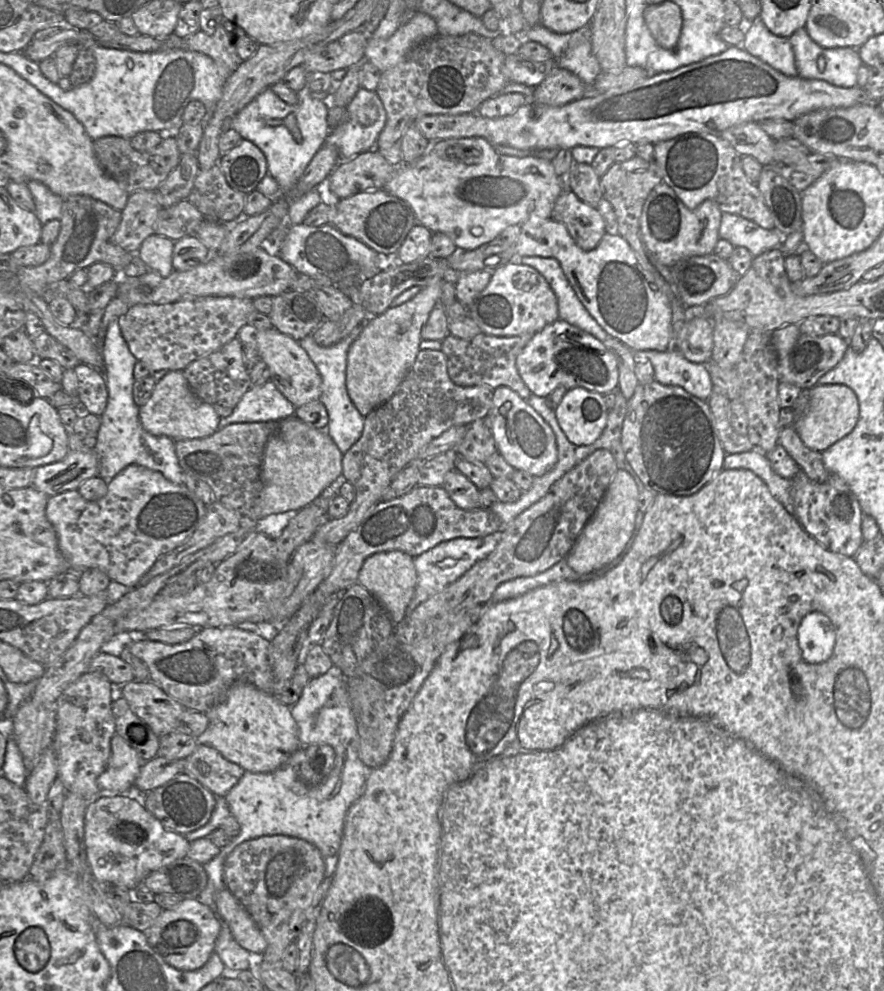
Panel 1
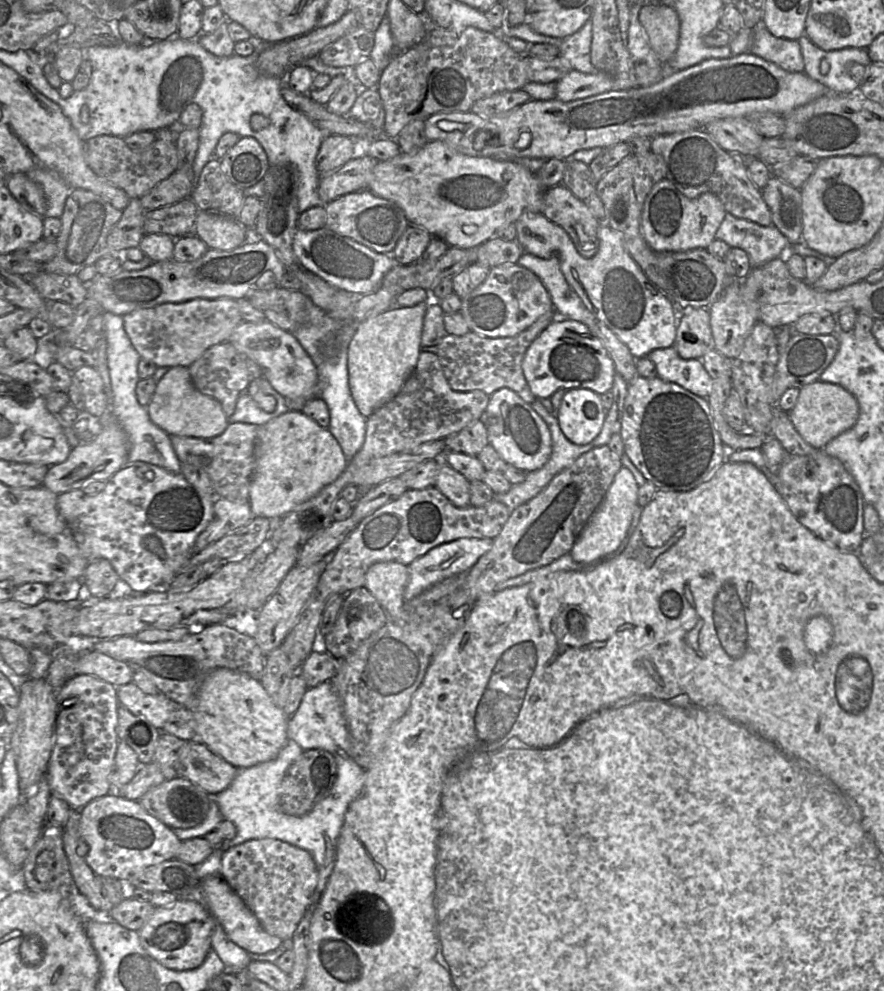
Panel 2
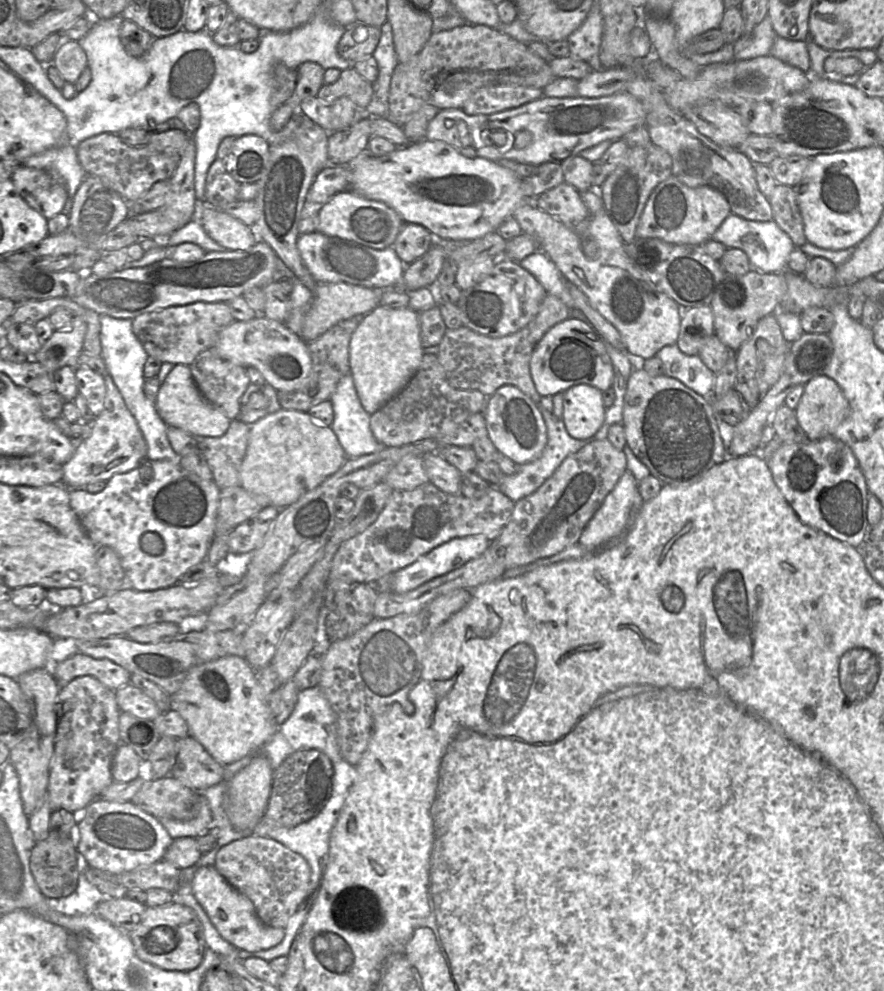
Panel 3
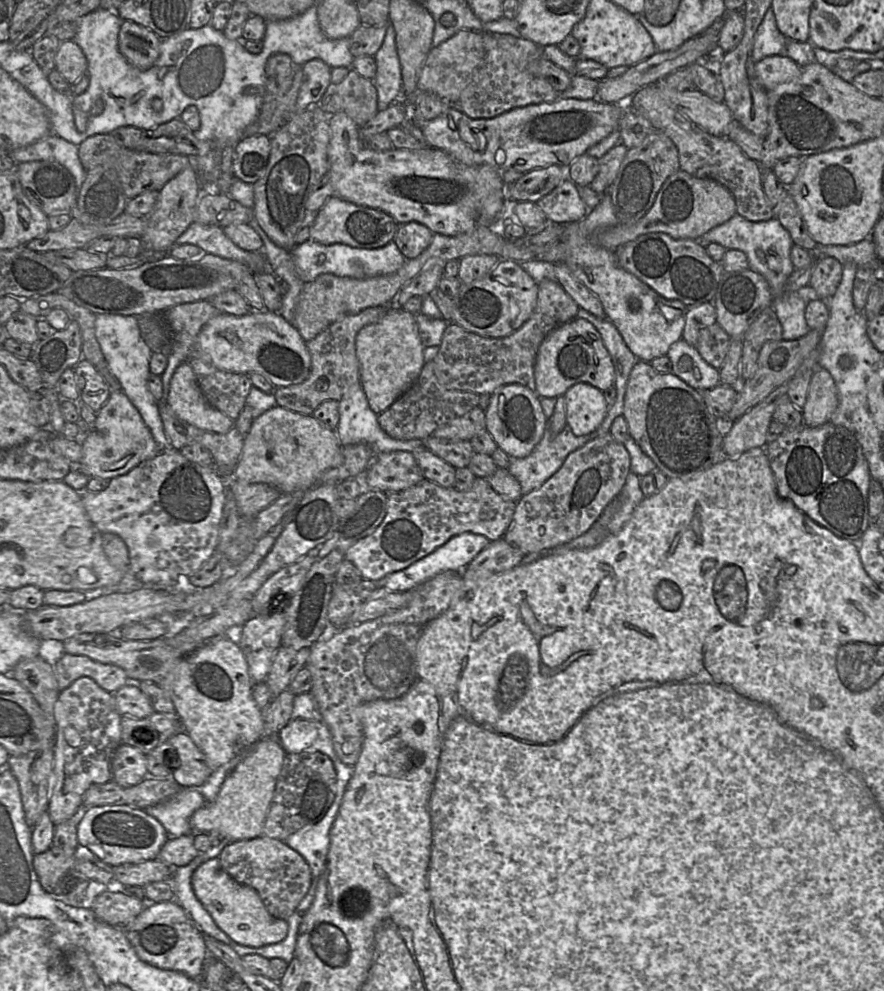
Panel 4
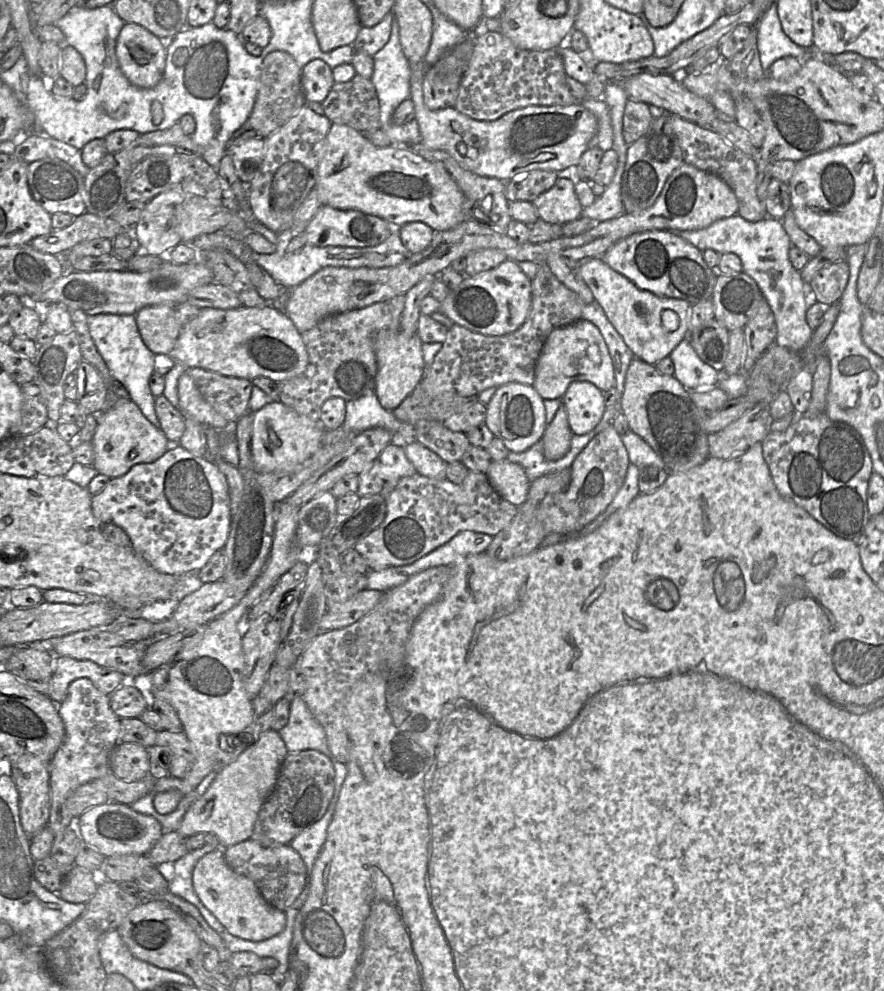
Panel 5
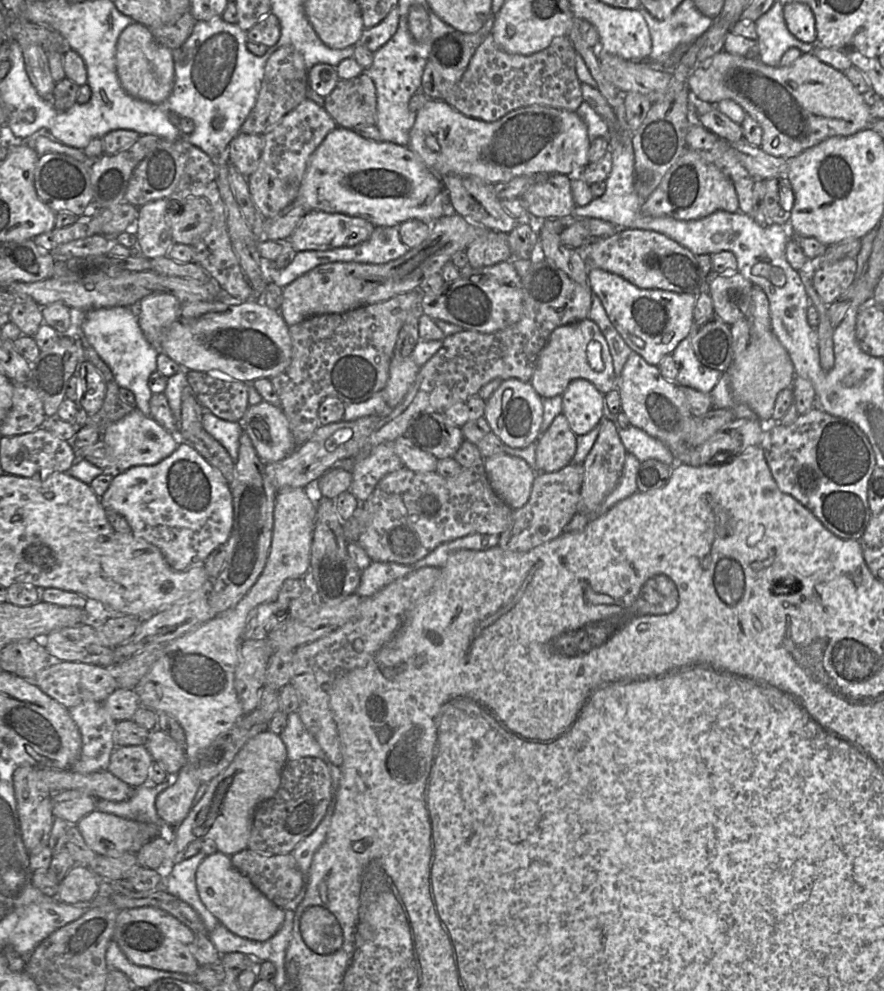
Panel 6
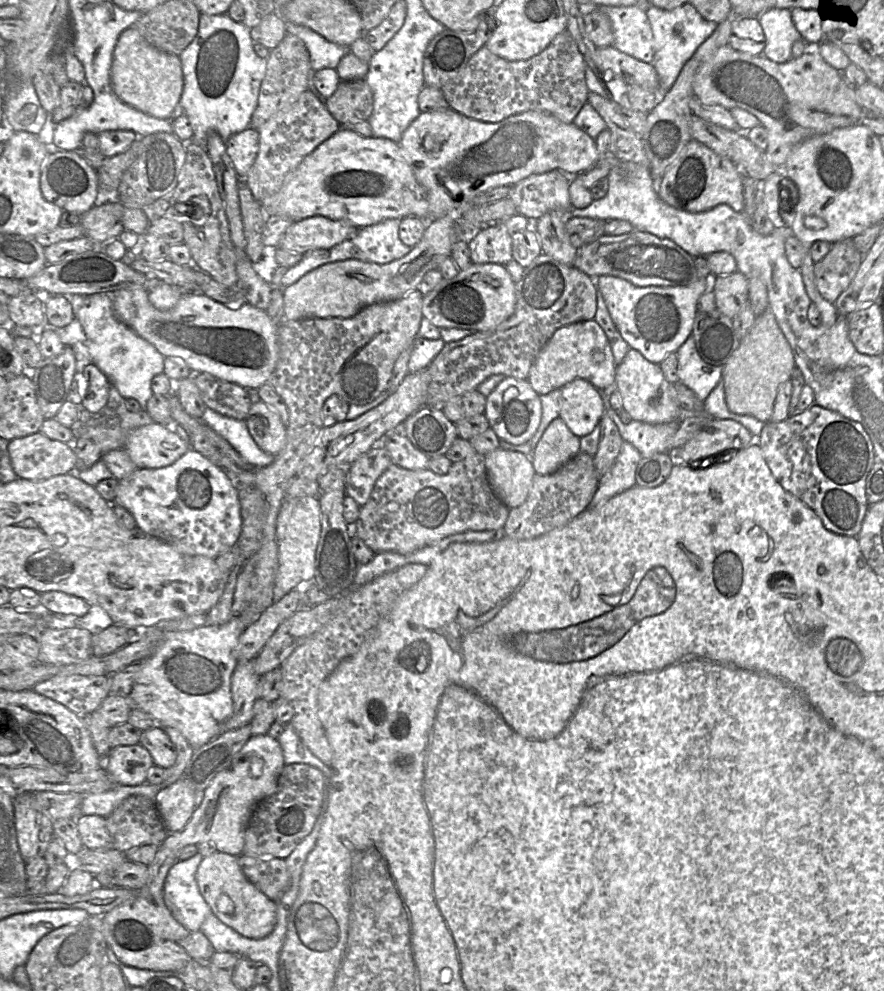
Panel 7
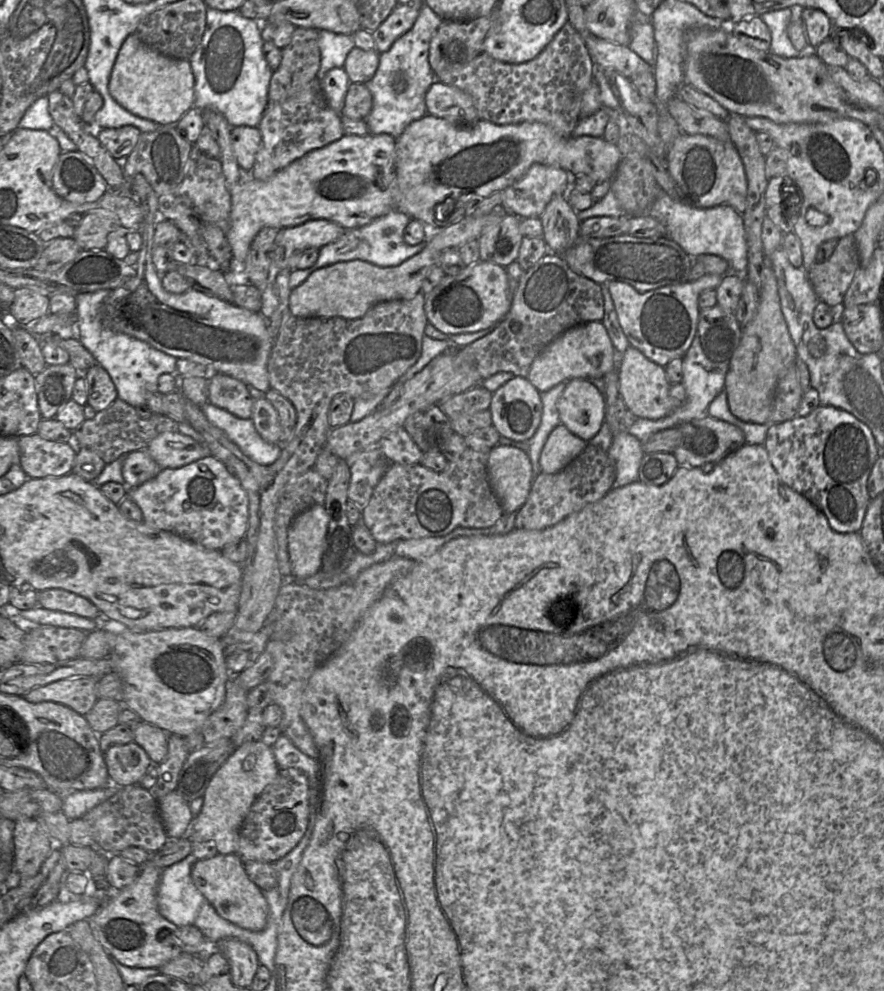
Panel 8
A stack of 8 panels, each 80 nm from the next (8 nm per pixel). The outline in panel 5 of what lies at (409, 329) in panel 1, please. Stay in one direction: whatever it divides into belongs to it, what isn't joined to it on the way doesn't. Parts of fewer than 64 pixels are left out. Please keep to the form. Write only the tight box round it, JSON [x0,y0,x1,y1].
[374,328,426,411]

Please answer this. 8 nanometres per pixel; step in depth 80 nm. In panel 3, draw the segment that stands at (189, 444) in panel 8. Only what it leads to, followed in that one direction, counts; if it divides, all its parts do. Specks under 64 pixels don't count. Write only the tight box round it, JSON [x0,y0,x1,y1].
[62,372,147,488]

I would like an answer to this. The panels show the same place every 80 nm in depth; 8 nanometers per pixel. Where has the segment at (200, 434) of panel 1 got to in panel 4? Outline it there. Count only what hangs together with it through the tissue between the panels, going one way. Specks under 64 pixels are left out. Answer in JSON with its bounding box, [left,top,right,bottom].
[165,362,235,434]

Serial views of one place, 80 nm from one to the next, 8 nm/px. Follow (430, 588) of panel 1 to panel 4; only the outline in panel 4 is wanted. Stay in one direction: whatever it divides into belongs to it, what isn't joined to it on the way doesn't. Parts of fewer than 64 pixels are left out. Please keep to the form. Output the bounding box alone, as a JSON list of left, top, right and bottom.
[376,533,491,591]

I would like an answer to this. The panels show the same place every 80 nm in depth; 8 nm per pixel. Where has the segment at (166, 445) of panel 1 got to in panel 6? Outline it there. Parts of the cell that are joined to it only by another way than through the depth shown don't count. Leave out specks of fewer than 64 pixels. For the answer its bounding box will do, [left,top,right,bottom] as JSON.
[76,307,159,417]

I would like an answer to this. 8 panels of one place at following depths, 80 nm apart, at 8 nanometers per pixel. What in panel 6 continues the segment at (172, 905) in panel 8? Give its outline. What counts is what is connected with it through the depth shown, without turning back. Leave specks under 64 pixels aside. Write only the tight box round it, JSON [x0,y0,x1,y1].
[163,851,220,933]

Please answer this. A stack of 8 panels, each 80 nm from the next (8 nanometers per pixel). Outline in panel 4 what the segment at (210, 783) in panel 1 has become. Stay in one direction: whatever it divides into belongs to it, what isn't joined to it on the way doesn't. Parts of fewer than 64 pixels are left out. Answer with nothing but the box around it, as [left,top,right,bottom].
[164,729,213,787]

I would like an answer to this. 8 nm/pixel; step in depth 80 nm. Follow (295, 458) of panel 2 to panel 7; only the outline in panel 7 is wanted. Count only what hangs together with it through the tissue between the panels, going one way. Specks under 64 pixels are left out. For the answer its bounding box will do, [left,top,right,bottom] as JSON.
[245,401,287,456]

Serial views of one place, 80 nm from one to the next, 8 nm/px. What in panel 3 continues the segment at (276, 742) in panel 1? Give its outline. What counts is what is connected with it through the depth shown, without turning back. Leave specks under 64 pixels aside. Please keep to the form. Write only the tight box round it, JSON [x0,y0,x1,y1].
[170,656,278,766]

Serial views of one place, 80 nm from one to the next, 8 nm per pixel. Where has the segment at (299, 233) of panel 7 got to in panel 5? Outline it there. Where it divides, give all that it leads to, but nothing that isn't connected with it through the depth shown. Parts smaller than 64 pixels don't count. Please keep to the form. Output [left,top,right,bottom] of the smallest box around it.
[303,206,394,247]

